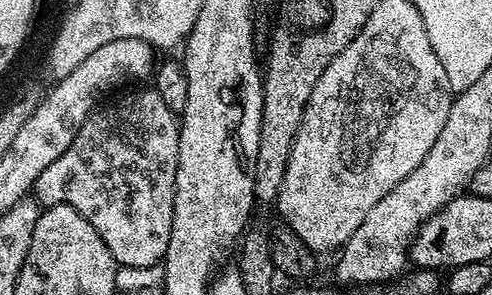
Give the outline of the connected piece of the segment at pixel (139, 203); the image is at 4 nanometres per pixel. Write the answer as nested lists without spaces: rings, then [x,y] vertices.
[[[153,89],[121,95],[114,97],[119,99],[111,98],[106,101],[111,103],[103,102],[90,112],[80,125],[80,133],[76,133],[72,145],[68,145],[68,149],[64,149],[64,153],[60,153],[60,157],[40,173],[32,195],[43,208],[55,207],[57,203],[72,205],[72,209],[76,209],[76,213],[80,213],[80,217],[100,233],[100,241],[108,245],[108,253],[112,253],[115,263],[123,267],[155,267],[165,260],[168,237],[172,233],[180,123],[175,112],[164,105]]]

